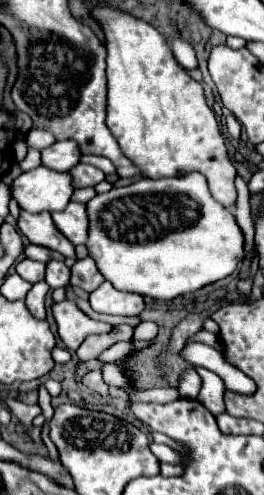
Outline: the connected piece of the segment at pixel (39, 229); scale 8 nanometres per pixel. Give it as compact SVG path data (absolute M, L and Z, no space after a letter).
M21 210L19 218L17 218L17 226L19 226L21 234L29 238L31 244L39 244L39 246L57 250L67 258L75 256L75 246L71 242L67 242L67 238L63 238L63 234L55 228L49 212L31 214L27 210Z

